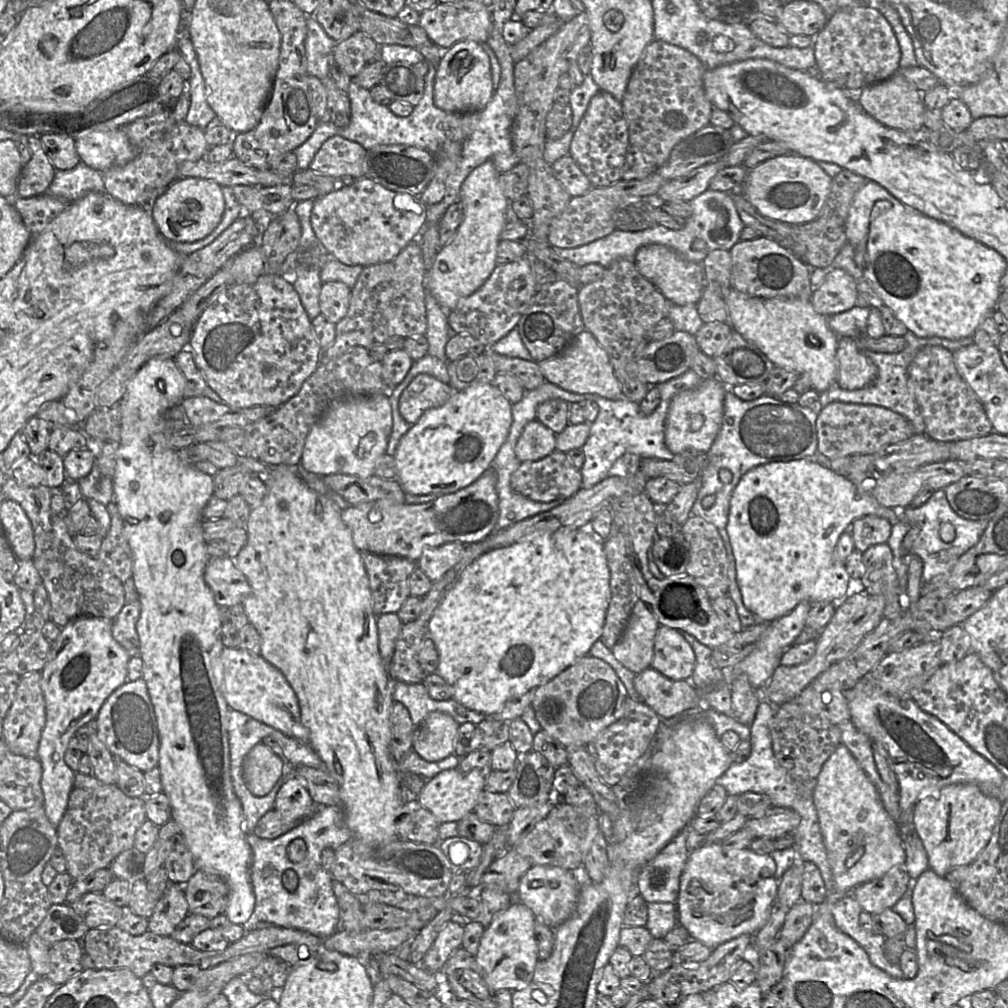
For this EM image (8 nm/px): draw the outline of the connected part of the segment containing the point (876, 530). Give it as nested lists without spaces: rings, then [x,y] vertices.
[[[874,515],[856,519],[849,528],[855,549],[864,552],[873,545],[886,543],[892,525],[889,520]]]

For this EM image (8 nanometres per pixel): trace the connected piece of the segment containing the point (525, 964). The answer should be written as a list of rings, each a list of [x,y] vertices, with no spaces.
[[[520,901],[511,903],[500,911],[485,928],[475,955],[477,963],[483,970],[488,988],[496,993],[503,989],[522,990],[529,983],[520,978],[517,969],[523,968],[528,974],[534,974],[539,961],[539,950],[535,939],[534,928],[536,916]]]

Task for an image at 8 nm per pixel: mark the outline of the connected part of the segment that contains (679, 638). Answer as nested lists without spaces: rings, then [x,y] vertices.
[[[659,625],[650,666],[672,680],[690,680],[695,665],[695,652],[682,632]]]

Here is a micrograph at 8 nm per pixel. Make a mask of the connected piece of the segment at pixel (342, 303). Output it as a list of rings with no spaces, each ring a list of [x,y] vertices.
[[[330,281],[322,285],[320,293],[321,313],[337,324],[347,314],[350,307],[352,289],[340,281]]]

